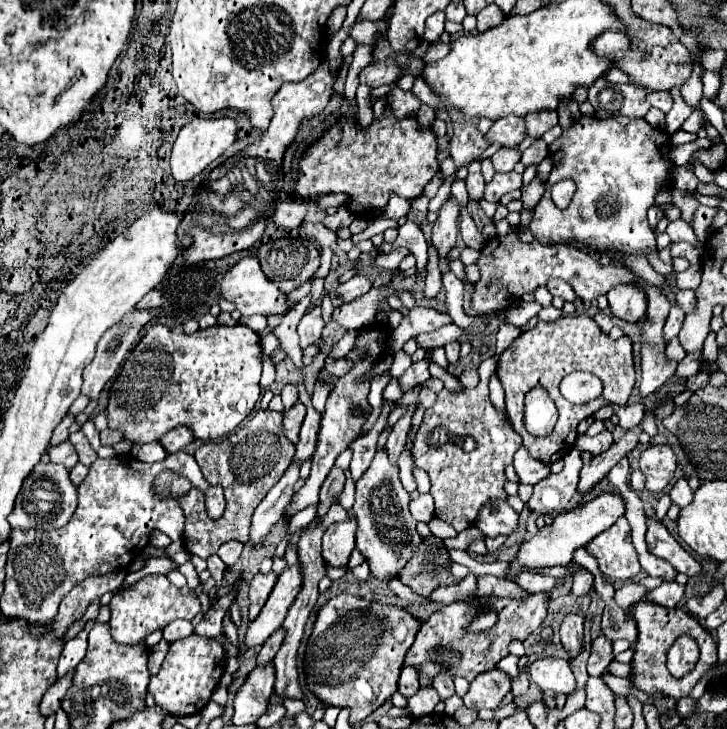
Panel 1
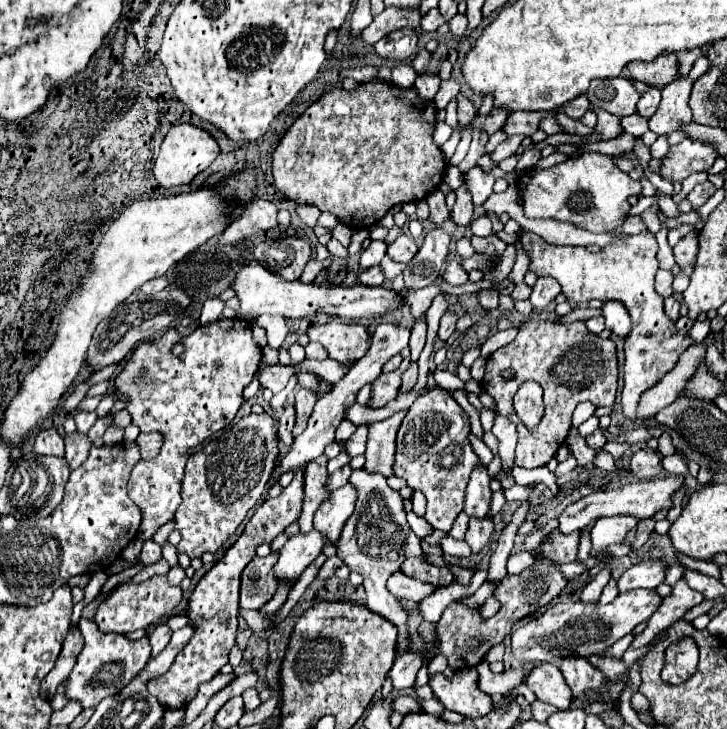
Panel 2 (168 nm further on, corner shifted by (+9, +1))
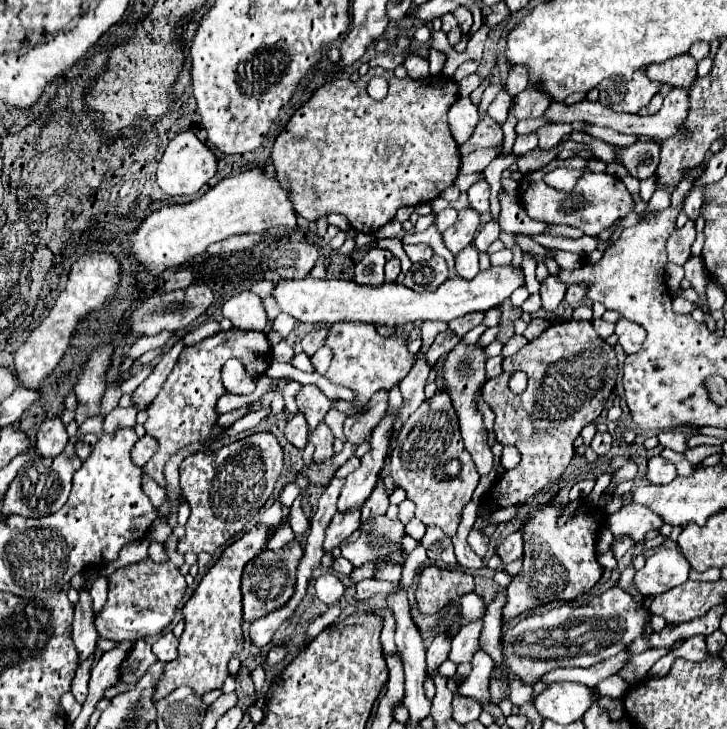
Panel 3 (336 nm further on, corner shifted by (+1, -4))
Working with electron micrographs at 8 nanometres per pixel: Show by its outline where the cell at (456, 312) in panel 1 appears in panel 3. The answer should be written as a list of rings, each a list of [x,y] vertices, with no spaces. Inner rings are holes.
[[[468,245],[458,257],[456,257],[456,271],[460,277],[464,279],[472,279],[478,275],[480,267],[478,267],[478,249],[474,245]]]

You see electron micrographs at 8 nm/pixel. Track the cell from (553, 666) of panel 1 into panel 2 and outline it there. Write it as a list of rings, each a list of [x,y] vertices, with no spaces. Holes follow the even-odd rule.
[[[546,662],[532,668],[532,672],[526,678],[526,686],[536,694],[538,700],[552,704],[560,710],[566,710],[570,706],[570,688],[566,688],[566,680],[562,680],[562,672]]]

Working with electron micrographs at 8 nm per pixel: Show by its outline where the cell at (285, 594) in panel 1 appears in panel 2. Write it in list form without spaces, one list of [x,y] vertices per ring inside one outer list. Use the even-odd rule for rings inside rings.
[[[312,530],[310,534],[296,534],[288,538],[284,548],[280,550],[278,562],[274,566],[274,574],[280,584],[294,584],[300,574],[316,560],[322,552],[326,540],[320,532]]]

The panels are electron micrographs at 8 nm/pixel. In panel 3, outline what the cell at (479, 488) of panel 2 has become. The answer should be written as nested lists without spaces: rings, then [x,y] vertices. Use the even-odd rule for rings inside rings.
[[[460,341],[444,359],[444,367],[442,367],[442,381],[444,381],[444,391],[450,395],[450,401],[458,413],[458,423],[460,423],[460,435],[464,439],[464,445],[468,449],[468,453],[472,455],[476,469],[480,475],[490,473],[492,463],[494,463],[494,455],[488,449],[488,441],[486,441],[486,427],[484,427],[484,417],[478,409],[478,403],[482,399],[482,385],[486,383],[486,353],[484,347],[478,345],[466,345],[464,341]]]

